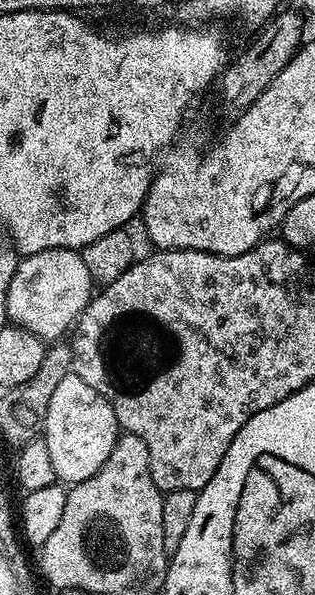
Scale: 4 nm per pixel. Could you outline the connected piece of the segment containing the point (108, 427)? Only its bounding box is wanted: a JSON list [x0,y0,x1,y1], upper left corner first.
[42,372,118,484]

